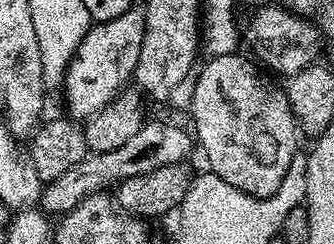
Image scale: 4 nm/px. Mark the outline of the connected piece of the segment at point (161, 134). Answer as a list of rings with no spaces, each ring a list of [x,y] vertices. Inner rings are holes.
[[[144,122],[143,126],[137,129],[137,133],[133,133],[133,137],[125,141],[125,145],[117,149],[88,154],[87,158],[73,165],[73,169],[65,169],[61,177],[46,183],[42,188],[43,211],[51,217],[62,217],[80,203],[86,195],[103,188],[112,188],[122,183],[124,179],[137,177],[141,173],[149,173],[153,169],[161,169],[165,165],[183,163],[186,155],[191,151],[191,143],[193,147],[192,136],[188,132],[187,135],[175,123]]]

